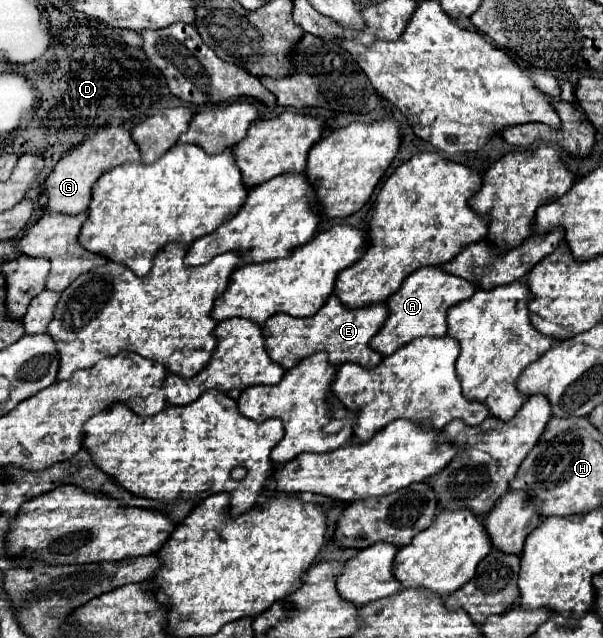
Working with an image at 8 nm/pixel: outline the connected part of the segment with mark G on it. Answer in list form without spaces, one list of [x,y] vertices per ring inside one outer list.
[[[102,127],[96,131],[96,135],[78,147],[74,147],[68,155],[64,155],[52,173],[42,183],[42,193],[48,197],[46,211],[48,213],[64,213],[64,215],[78,215],[84,213],[90,203],[90,191],[92,185],[98,181],[98,177],[118,165],[124,163],[138,163],[140,161],[140,149],[130,137],[130,131],[124,127]]]

